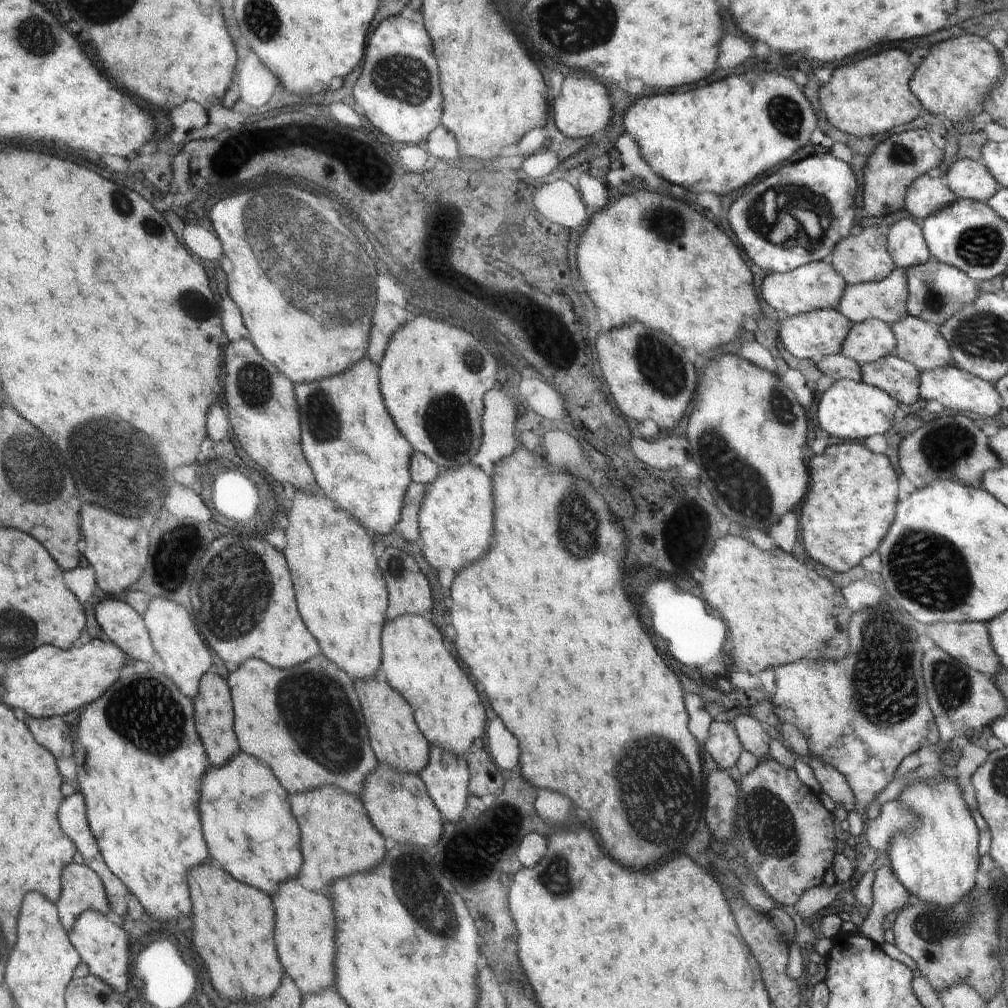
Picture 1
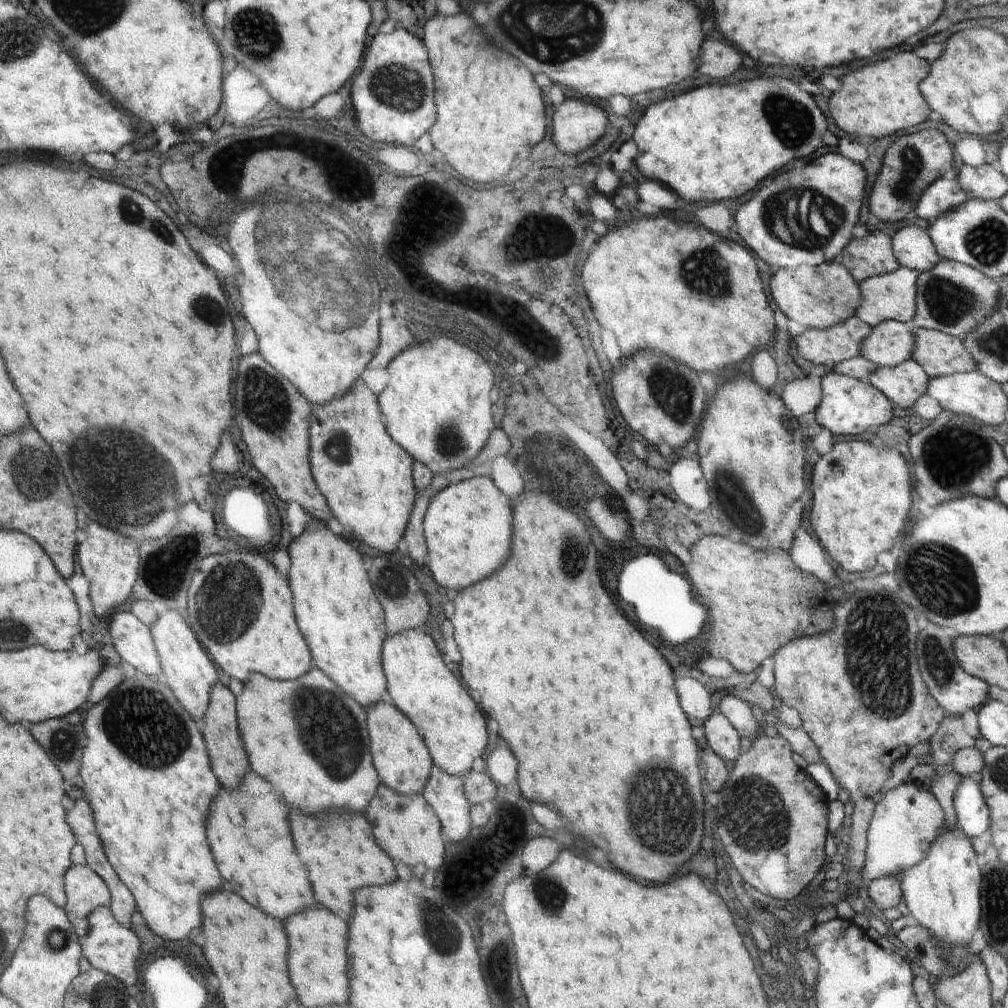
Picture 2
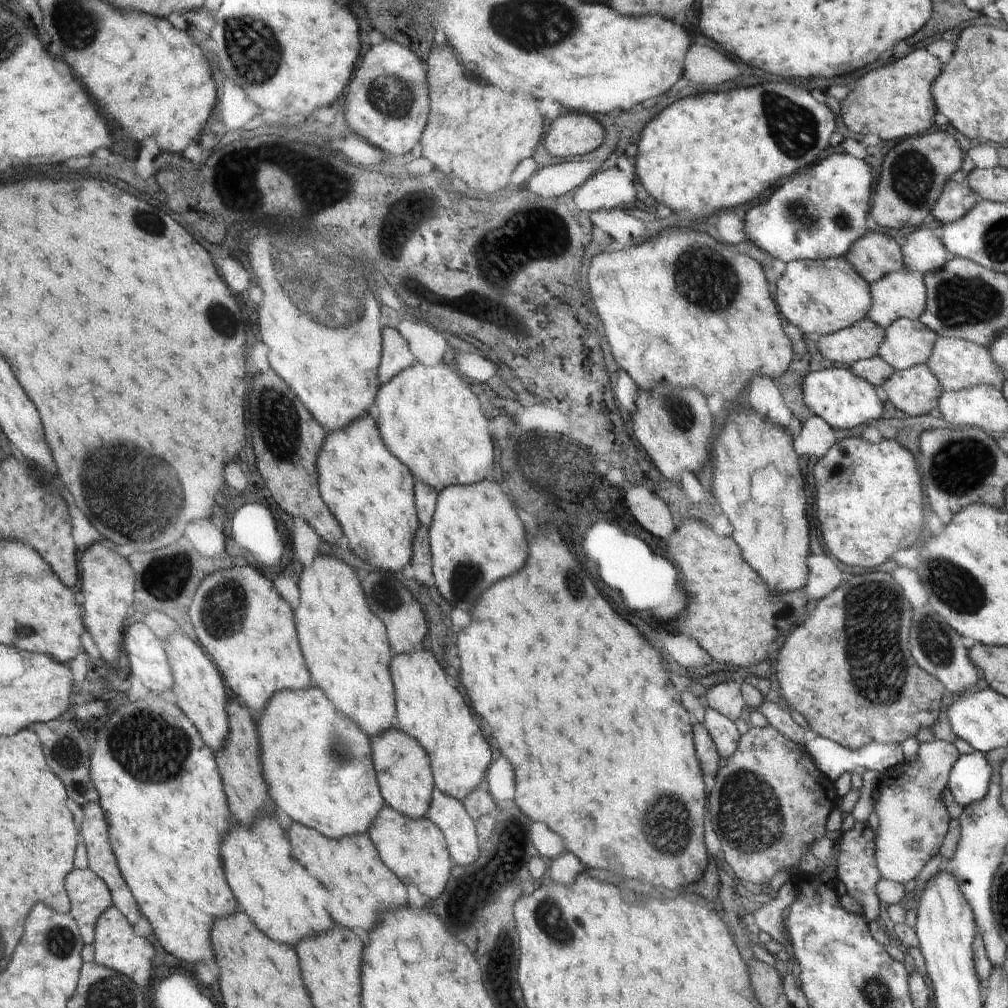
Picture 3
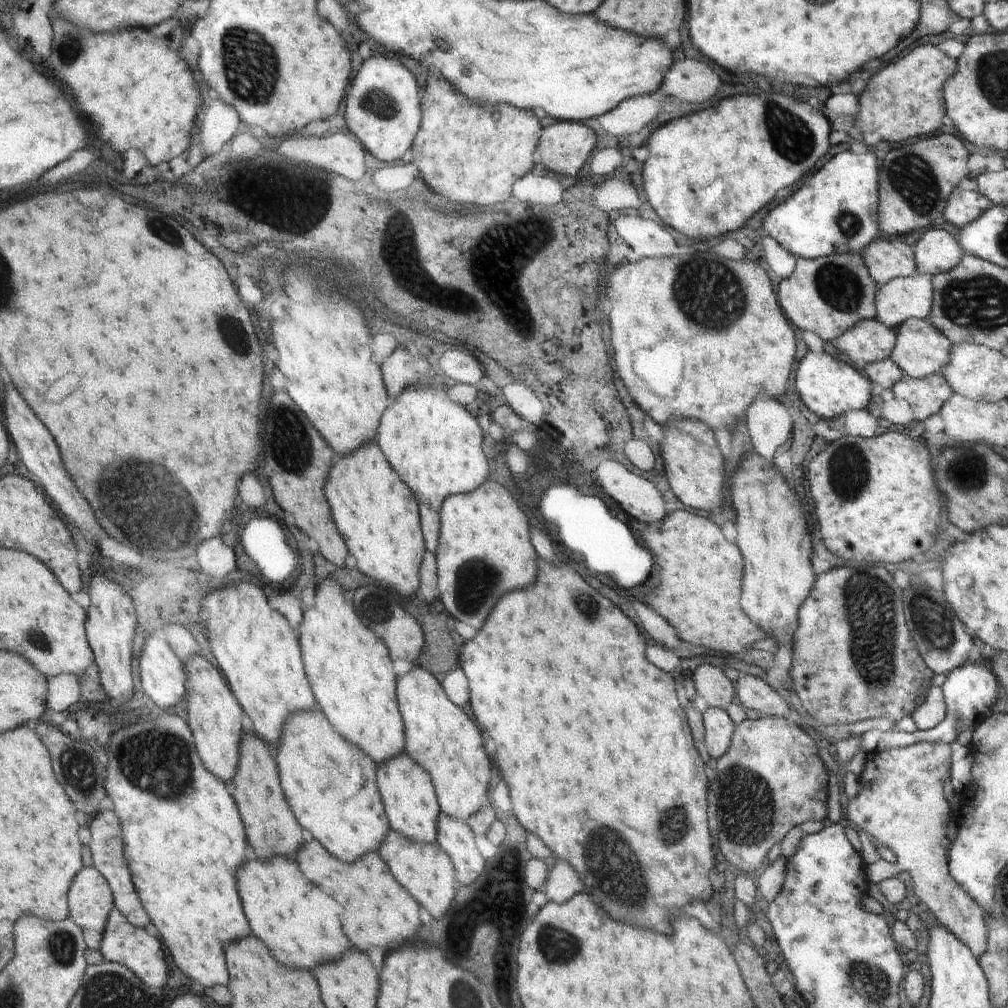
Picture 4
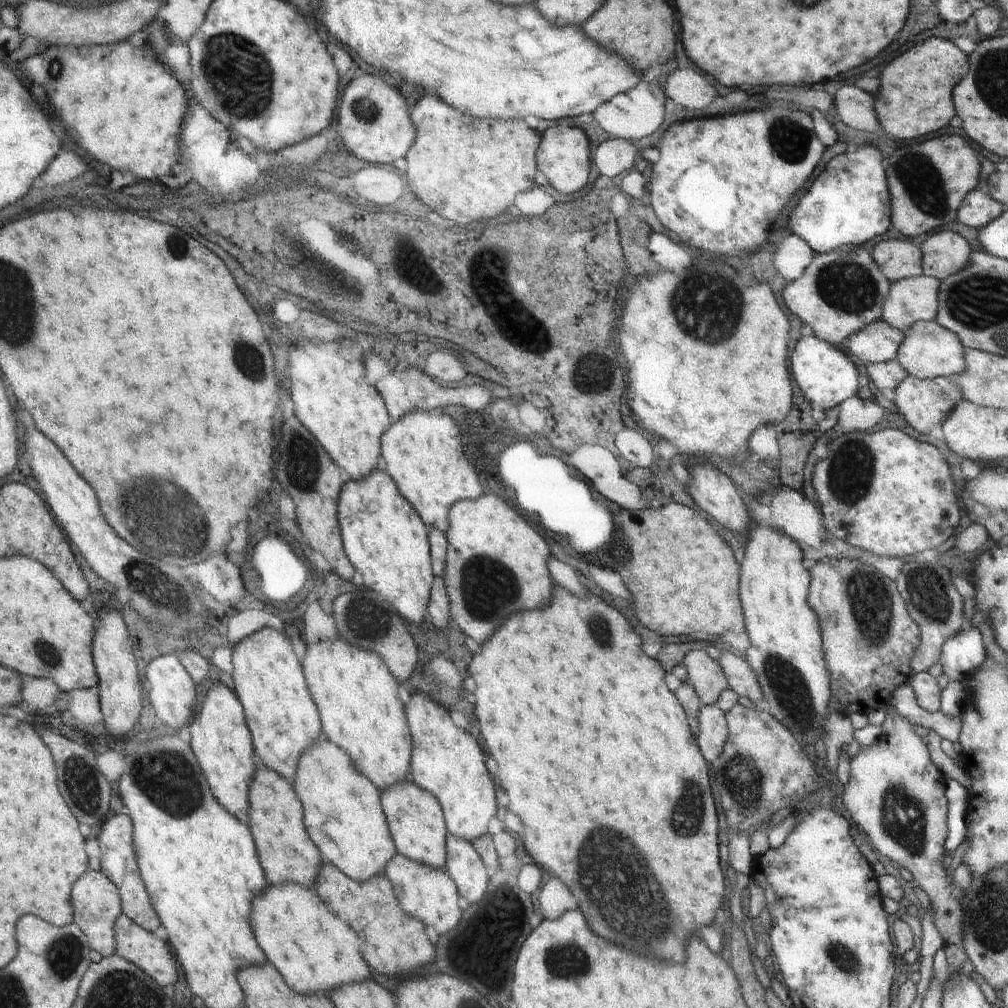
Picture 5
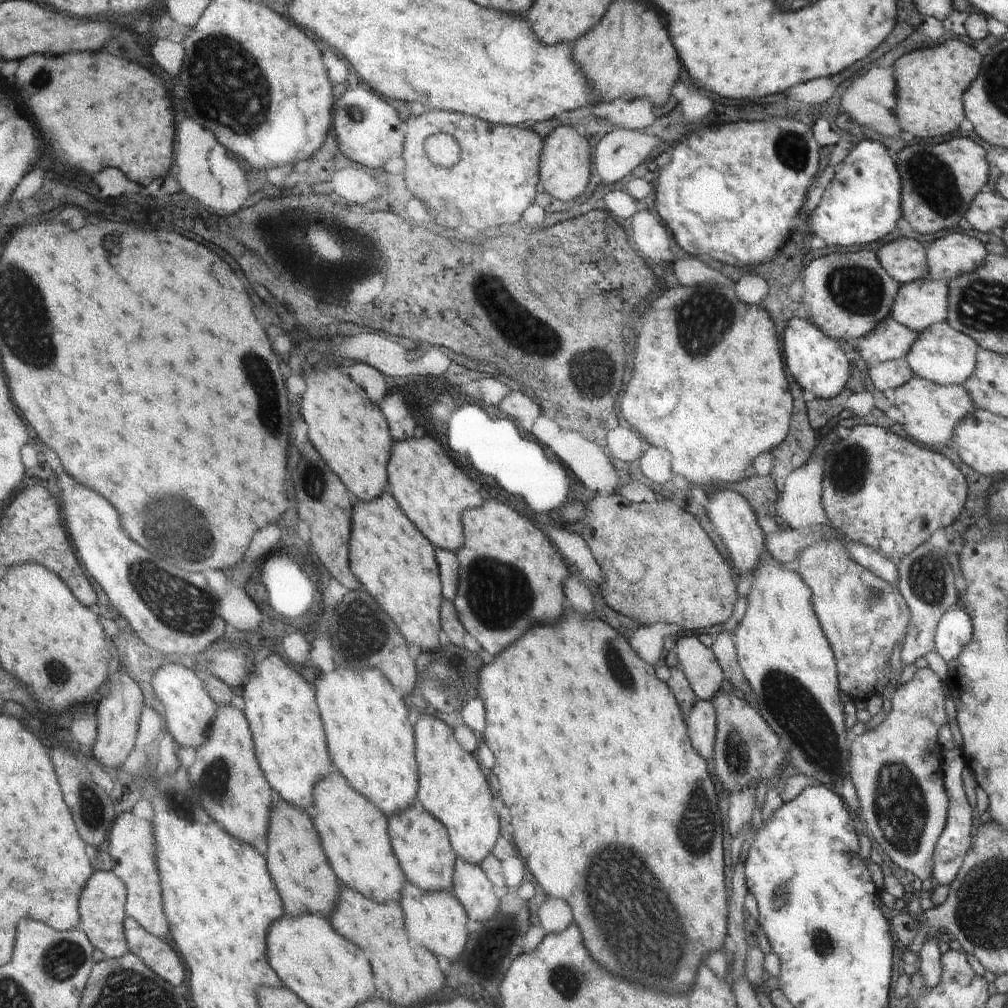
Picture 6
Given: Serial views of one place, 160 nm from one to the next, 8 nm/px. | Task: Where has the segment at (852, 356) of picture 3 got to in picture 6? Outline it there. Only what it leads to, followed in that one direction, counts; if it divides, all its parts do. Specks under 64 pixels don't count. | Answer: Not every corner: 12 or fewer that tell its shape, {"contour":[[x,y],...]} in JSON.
{"contour":[[888,316],[855,349],[869,367],[906,357],[918,336]]}

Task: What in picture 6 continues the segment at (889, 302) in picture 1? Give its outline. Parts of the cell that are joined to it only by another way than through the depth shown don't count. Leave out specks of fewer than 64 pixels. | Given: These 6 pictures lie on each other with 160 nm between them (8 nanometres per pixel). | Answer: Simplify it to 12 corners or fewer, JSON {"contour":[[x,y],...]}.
{"contour":[[949,281],[901,286],[890,317],[918,332],[949,314]]}

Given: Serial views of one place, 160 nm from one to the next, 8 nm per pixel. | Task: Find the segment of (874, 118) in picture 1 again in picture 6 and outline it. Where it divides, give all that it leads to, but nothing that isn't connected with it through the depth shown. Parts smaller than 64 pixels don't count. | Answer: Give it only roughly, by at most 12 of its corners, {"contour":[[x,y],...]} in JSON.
{"contour":[[961,39],[894,64],[903,136],[940,138],[964,120],[983,56]]}

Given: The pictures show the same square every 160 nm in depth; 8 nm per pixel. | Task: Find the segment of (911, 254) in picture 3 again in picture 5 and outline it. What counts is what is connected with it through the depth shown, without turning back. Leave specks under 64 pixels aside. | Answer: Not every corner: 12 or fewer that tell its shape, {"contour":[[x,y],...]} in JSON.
{"contour":[[933,232],[922,243],[927,277],[941,280],[970,262],[959,233]]}

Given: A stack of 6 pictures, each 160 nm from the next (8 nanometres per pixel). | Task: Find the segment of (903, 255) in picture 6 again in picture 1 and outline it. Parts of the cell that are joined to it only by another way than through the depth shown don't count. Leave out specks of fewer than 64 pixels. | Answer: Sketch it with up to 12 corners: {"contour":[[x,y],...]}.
{"contour":[[874,225],[829,261],[848,285],[884,281],[895,263]]}

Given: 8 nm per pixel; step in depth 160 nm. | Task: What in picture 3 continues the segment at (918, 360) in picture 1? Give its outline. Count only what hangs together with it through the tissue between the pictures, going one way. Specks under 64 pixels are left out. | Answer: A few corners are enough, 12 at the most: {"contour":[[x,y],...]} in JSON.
{"contour":[[937,335],[925,364],[946,391],[1005,380],[990,351]]}

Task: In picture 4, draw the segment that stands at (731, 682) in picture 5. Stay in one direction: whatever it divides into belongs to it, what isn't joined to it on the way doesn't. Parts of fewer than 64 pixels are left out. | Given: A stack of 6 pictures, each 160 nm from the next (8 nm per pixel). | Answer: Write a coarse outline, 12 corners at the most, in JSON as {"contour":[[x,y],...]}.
{"contour":[[744,675],[736,701],[764,717],[790,716],[786,700],[761,678]]}

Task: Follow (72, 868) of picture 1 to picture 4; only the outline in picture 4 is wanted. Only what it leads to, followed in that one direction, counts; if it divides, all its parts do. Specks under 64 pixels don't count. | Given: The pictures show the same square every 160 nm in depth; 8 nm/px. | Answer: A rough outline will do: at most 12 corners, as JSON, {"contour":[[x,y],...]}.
{"contour":[[84,868],[69,894],[72,918],[101,950],[117,908],[113,886]]}

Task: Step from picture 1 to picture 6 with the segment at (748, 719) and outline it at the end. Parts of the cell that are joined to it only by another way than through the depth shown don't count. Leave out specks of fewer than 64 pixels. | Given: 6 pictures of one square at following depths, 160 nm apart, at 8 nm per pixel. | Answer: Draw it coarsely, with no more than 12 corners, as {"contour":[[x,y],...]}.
{"contour":[[679,638],[677,666],[698,700],[712,702],[725,679],[713,650]]}

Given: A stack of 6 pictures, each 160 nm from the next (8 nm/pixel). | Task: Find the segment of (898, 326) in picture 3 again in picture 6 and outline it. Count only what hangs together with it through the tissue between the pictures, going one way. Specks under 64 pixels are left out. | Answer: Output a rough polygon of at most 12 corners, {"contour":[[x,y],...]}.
{"contour":[[948,322],[922,331],[905,357],[917,377],[962,385],[978,342]]}

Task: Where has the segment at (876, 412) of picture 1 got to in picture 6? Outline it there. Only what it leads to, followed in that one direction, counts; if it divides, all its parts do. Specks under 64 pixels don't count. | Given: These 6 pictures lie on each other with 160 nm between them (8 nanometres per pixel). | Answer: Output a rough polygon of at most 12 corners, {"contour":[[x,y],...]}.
{"contour":[[809,319],[782,334],[800,388],[834,398],[850,378],[846,354]]}

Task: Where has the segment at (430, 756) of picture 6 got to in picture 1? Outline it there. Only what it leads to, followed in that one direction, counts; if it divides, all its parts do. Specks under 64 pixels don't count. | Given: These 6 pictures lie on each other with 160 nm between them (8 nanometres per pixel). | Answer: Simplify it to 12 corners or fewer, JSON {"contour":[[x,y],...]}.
{"contour":[[428,617],[390,620],[380,676],[430,746],[464,755],[486,712]]}

